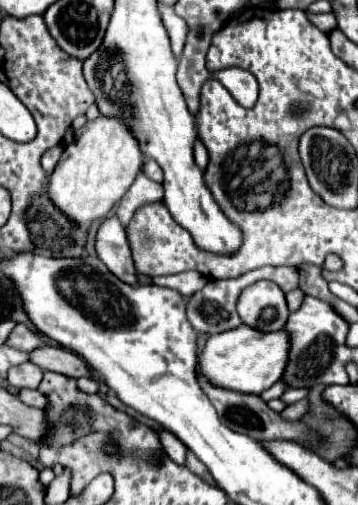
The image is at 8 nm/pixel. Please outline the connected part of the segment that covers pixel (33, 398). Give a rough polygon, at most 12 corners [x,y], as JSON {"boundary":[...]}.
{"boundary":[[20,390],[18,398],[34,408],[44,408],[46,398],[38,390]]}

